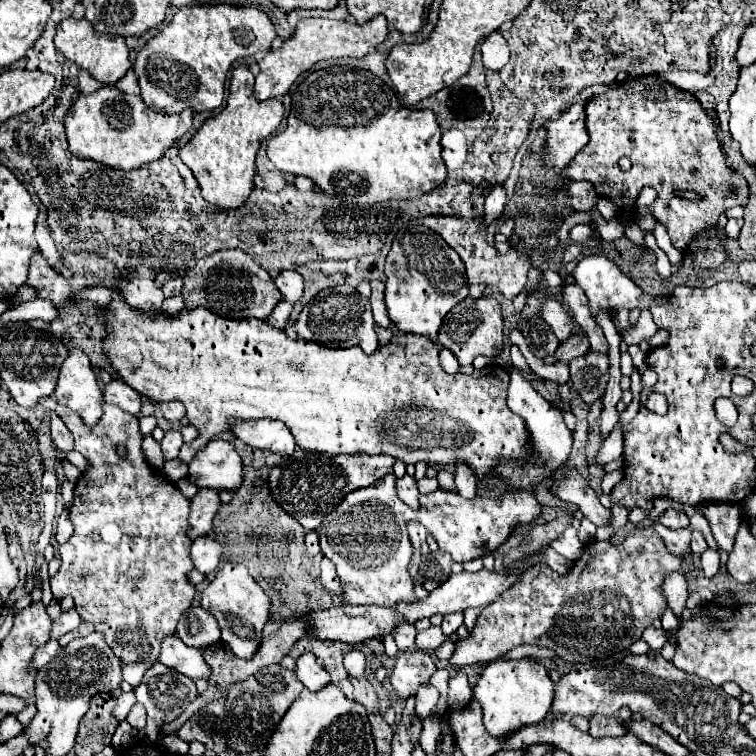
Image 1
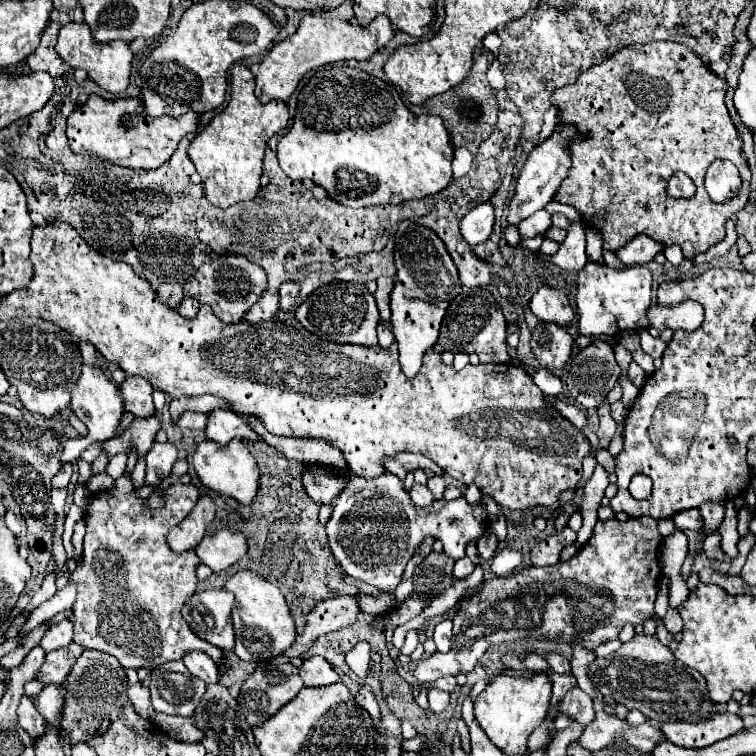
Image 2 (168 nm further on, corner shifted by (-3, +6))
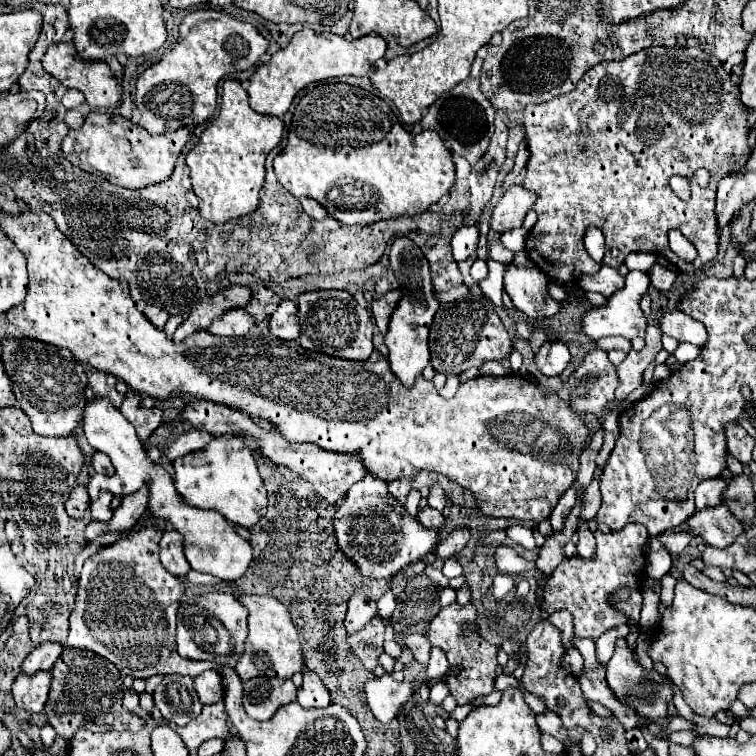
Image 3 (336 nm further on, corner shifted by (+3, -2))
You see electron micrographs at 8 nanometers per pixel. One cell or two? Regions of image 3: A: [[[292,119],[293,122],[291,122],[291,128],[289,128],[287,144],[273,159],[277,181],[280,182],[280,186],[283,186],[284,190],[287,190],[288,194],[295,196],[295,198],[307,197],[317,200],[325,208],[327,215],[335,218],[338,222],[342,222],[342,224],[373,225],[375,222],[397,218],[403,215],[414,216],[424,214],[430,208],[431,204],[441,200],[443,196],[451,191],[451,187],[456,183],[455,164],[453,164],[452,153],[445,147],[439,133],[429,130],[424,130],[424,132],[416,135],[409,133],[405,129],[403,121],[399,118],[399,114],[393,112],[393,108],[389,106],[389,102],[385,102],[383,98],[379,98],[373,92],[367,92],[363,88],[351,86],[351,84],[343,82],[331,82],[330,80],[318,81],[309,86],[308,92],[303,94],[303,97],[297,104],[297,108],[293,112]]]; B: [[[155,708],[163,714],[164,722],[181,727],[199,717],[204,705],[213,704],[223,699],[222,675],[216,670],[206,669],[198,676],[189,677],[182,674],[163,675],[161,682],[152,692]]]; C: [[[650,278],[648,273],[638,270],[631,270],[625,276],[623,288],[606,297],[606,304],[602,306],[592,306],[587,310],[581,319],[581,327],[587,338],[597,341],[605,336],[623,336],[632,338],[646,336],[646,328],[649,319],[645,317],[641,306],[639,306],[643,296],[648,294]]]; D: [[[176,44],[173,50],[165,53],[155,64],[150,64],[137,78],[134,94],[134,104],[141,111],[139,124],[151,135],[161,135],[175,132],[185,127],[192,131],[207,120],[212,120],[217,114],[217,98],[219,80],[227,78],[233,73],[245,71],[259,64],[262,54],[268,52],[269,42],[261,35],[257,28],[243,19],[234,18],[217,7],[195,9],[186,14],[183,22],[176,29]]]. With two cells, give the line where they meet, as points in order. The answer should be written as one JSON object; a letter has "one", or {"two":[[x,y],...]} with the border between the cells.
{"A":"one","B":{"two":[[192,677],[197,697],[204,704]]},"C":"one","D":"one"}

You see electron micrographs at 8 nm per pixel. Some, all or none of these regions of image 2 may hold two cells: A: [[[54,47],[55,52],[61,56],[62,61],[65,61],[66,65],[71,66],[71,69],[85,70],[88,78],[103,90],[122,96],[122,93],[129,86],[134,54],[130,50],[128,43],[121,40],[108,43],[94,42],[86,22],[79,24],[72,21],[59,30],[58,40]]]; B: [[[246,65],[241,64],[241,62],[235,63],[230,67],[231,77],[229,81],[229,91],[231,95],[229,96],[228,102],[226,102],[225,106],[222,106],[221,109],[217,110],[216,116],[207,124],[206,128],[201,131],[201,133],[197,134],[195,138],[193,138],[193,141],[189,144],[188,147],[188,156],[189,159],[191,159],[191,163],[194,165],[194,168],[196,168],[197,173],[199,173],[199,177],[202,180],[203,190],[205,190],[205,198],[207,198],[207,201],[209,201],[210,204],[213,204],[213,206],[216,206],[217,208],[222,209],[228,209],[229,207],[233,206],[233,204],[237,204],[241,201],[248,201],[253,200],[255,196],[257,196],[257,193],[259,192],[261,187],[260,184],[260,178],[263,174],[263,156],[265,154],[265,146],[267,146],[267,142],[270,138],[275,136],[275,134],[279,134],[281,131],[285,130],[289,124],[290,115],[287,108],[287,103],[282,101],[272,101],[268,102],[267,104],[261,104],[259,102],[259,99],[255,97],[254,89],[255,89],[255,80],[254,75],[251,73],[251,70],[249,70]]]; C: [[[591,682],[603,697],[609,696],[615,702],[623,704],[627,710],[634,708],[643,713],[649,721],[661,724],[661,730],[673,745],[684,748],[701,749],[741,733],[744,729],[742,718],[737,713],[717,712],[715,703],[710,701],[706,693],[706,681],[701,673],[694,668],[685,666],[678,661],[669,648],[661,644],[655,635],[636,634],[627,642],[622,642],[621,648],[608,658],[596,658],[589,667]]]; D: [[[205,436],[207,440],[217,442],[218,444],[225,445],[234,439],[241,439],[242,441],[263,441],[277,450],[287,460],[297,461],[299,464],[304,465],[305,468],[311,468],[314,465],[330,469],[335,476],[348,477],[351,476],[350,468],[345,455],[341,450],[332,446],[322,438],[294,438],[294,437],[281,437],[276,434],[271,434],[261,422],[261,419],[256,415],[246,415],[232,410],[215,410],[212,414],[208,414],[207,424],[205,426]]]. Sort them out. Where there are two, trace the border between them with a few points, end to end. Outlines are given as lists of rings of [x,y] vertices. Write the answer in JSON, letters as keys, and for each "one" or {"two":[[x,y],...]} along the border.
{"A":"one","B":"one","C":{"two":[[717,712],[700,721],[675,721],[663,722],[661,724]]},"D":{"two":[[236,412],[249,426],[260,440]]}}

